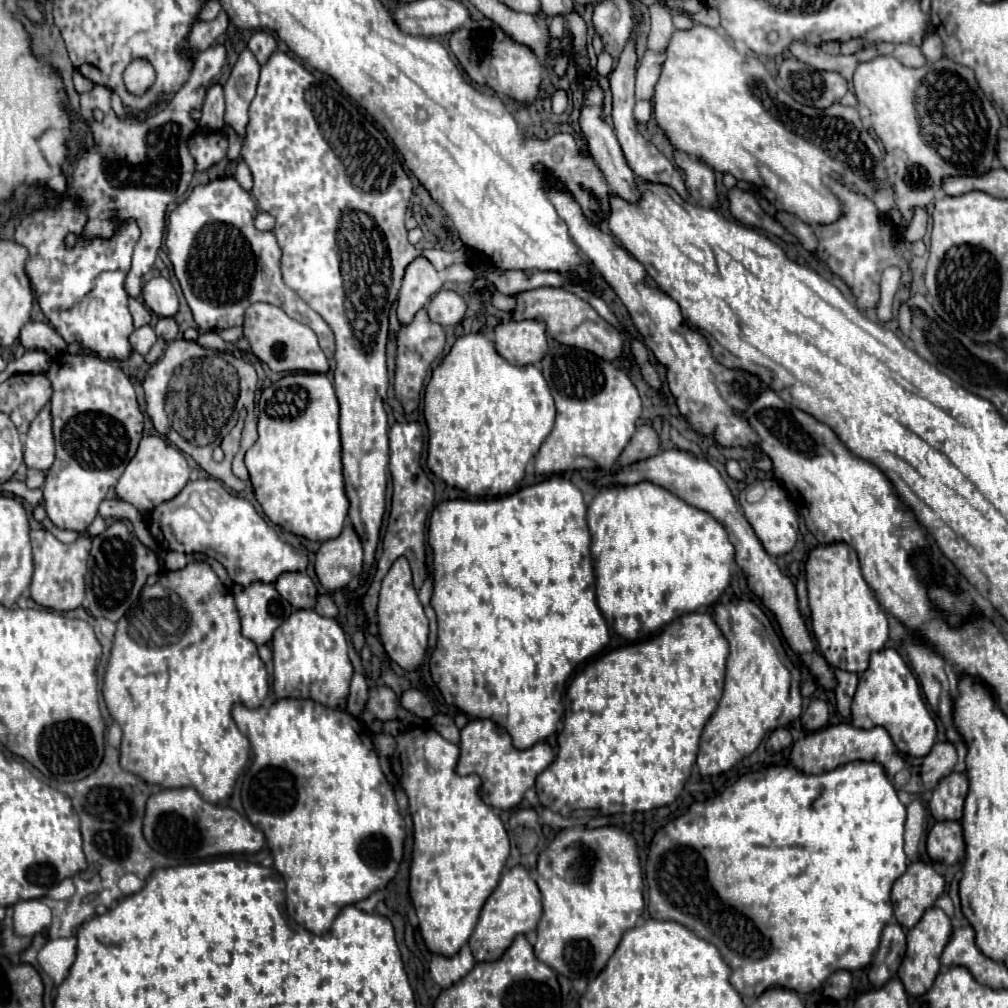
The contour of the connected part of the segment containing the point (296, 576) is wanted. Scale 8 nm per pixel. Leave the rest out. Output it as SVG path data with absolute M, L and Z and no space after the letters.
M286 572L274 586L296 610L312 610L316 604L318 592L306 572Z

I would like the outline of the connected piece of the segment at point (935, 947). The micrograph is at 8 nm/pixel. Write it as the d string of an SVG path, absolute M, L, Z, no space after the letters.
M936 906L928 908L924 912L922 920L908 932L908 948L906 948L906 956L900 964L898 976L910 996L922 996L924 992L930 990L936 974L940 972L940 956L942 956L942 950L948 944L950 936L952 936L952 922L944 914L944 910L940 910Z

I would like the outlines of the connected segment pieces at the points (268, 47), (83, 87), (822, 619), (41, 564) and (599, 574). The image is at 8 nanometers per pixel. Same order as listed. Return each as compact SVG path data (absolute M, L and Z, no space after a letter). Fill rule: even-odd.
M254 32L248 42L248 48L256 56L256 60L260 64L264 64L272 56L272 52L276 50L276 38L268 32Z
M76 70L76 72L74 72L74 88L76 88L78 94L86 94L86 92L90 92L90 90L94 88L94 82L88 82L88 78L84 78L84 76Z
M832 542L832 544L812 548L806 560L806 586L808 586L808 600L810 600L810 610L812 610L814 638L826 662L832 668L840 668L846 672L854 672L854 674L864 672L868 668L870 654L874 650L884 648L884 642L888 638L888 620L874 592L862 578L856 552L846 542Z
M32 530L32 552L34 552L34 578L30 586L30 596L36 604L52 608L58 612L74 610L84 602L84 572L90 554L90 538L78 536L74 544L62 544L48 530ZM84 562L84 566L82 566Z
M652 484L604 488L588 506L588 528L592 536L592 564L596 572L596 600L606 622L626 640L642 640L666 626L680 614L710 606L730 584L734 546L720 522L708 512L698 510L672 492Z

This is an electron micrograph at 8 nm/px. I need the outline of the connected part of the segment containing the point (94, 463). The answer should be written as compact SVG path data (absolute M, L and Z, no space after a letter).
M62 354L58 358L52 360L50 364L50 370L46 372L46 376L50 378L52 382L52 400L50 400L50 410L52 410L52 418L54 418L54 440L56 440L56 462L52 464L52 468L48 470L46 474L46 484L44 484L44 500L46 500L46 514L48 518L58 526L58 528L66 528L66 530L76 530L76 532L84 532L92 520L96 518L98 514L98 506L100 502L106 498L106 492L118 482L118 478L122 476L122 472L126 470L128 462L134 458L136 454L136 448L138 448L138 442L142 438L142 430L144 430L144 414L140 412L138 408L138 400L136 400L136 392L134 392L134 386L130 382L130 378L110 360L102 360L100 356L94 356L94 354L78 354L78 356L72 356L72 354Z

